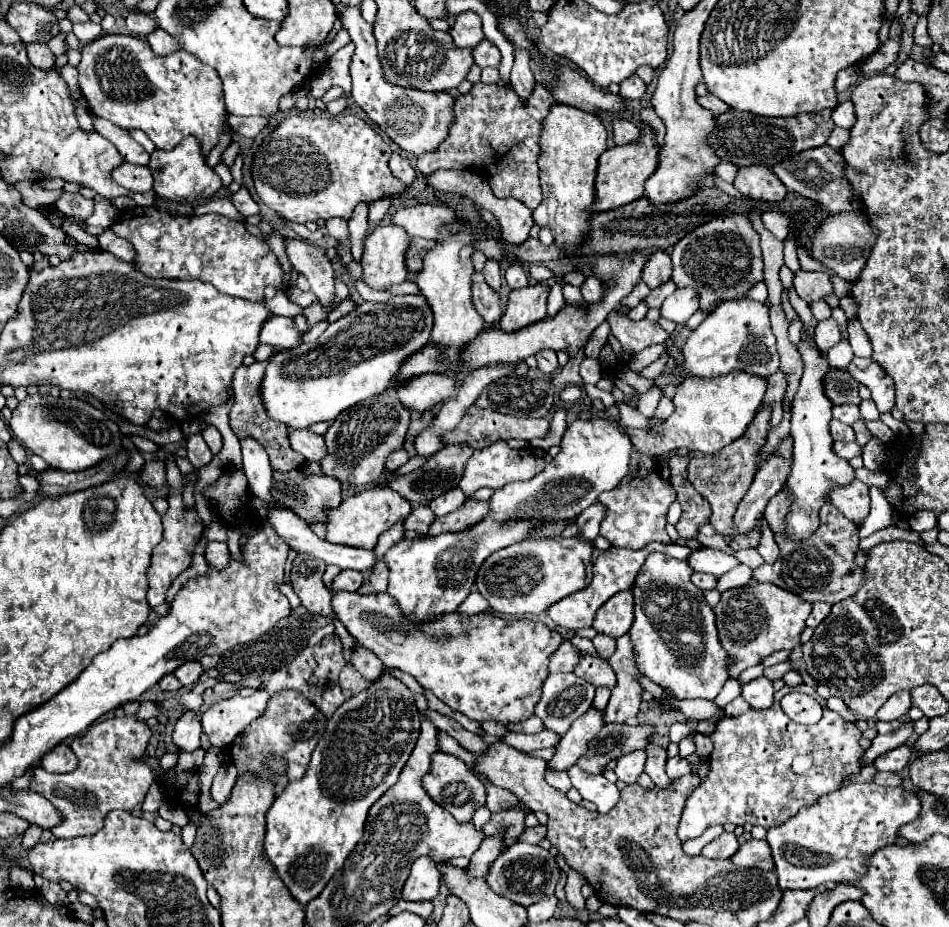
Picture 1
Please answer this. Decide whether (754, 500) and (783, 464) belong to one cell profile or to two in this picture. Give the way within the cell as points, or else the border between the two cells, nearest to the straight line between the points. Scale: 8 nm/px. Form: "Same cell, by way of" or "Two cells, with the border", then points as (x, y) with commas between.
Same cell, by way of (759, 477)

